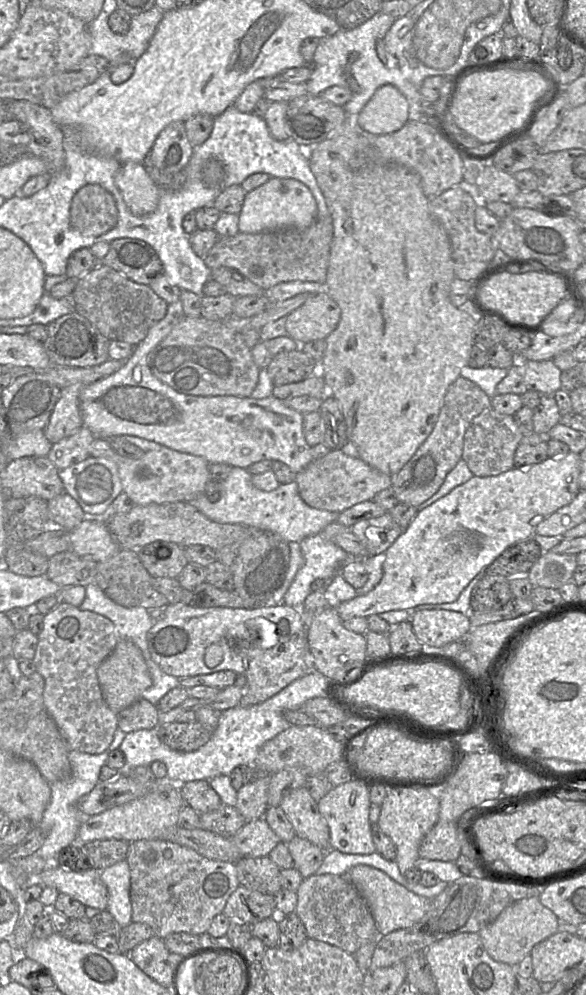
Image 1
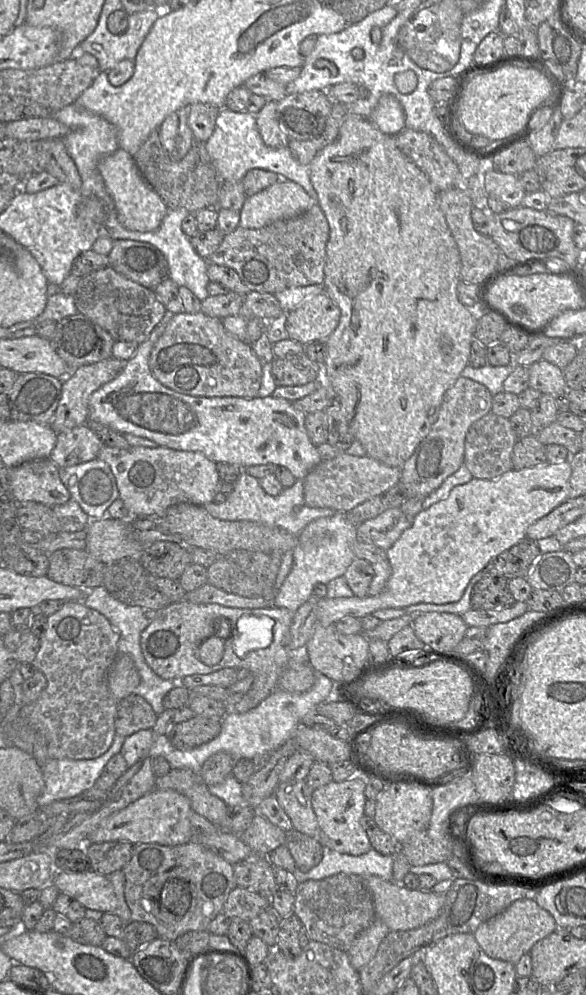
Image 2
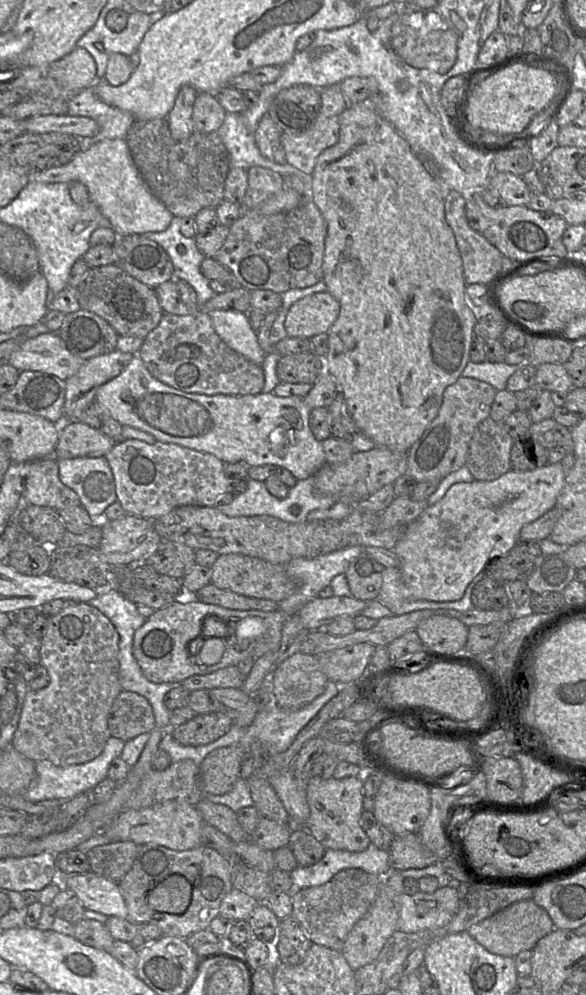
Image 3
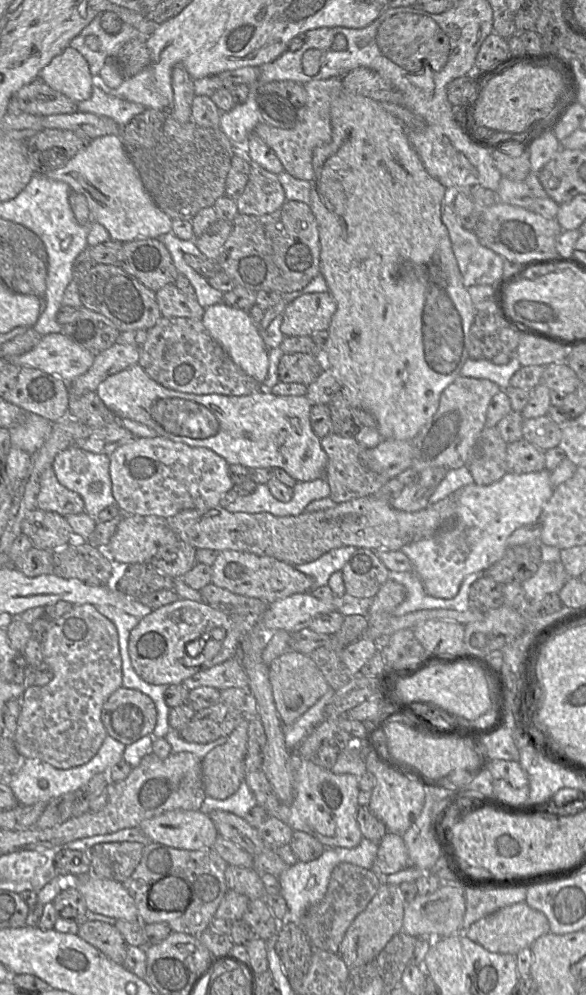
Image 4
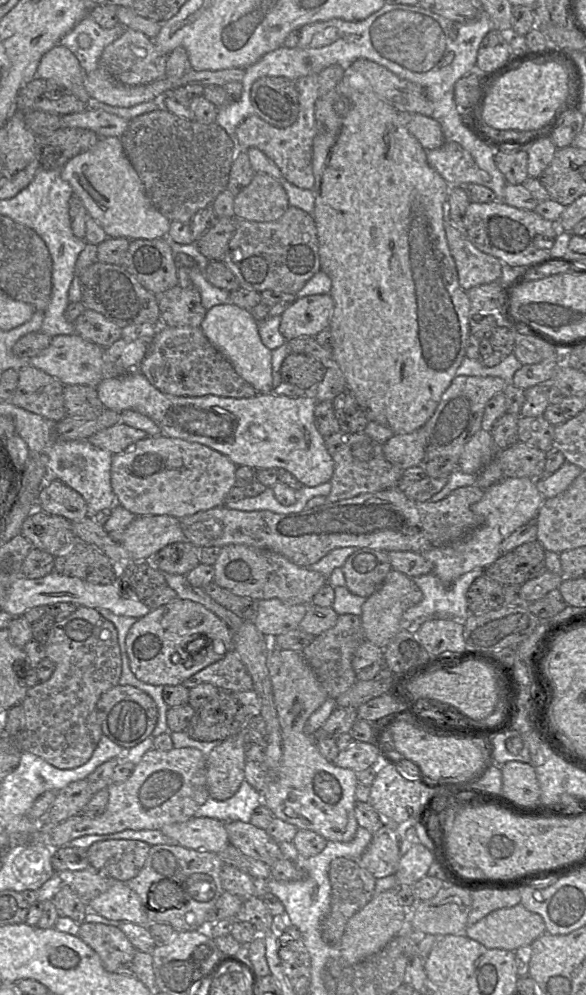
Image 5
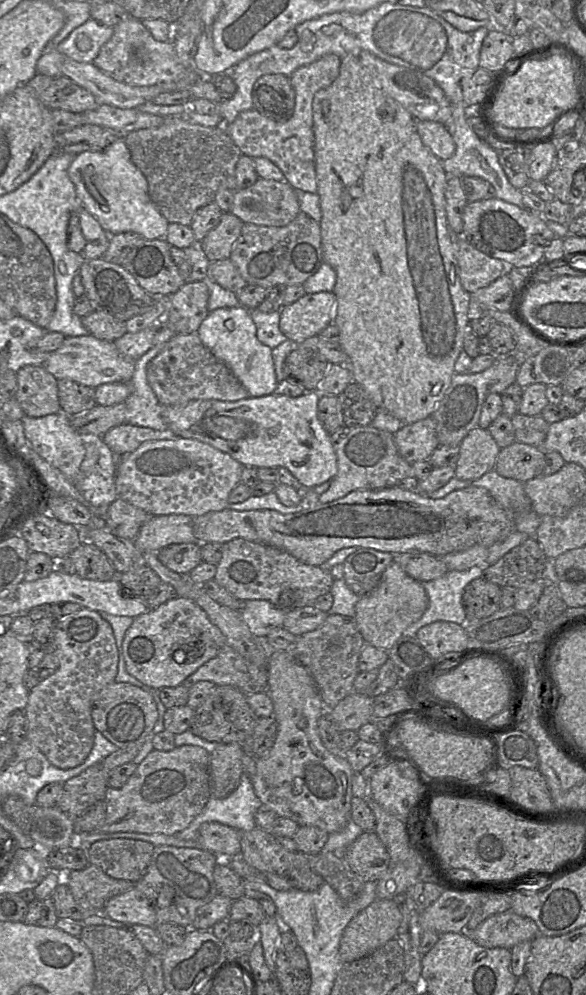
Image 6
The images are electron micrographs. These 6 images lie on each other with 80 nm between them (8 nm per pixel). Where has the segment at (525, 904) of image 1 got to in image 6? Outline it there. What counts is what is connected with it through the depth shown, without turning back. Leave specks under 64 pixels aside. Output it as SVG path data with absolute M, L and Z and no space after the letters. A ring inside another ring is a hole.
M508 910L488 917L474 930L464 933L482 947L510 950L520 942L531 941L539 930L533 920Z

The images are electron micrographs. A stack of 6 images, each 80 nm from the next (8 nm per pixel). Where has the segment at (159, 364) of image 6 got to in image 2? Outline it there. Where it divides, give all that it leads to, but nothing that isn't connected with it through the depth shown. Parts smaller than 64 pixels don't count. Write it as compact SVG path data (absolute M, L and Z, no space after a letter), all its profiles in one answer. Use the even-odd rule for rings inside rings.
M201 311L173 315L149 357L150 371L161 384L195 397L258 397L262 365L250 344L228 332L221 319Z

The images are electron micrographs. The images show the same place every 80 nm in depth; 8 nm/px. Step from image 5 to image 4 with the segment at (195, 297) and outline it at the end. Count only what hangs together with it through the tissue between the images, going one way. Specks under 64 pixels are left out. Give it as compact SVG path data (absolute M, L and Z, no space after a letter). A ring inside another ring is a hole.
M175 283L167 284L156 292L156 300L162 317L191 318L201 320L205 309L198 303L197 297L184 295Z

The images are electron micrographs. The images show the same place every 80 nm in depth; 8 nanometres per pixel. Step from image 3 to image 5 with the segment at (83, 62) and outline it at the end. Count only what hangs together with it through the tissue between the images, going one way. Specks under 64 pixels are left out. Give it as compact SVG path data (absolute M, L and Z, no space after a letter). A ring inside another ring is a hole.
M59 43L43 55L36 77L49 80L88 103L91 97L84 86L86 74L77 57Z

